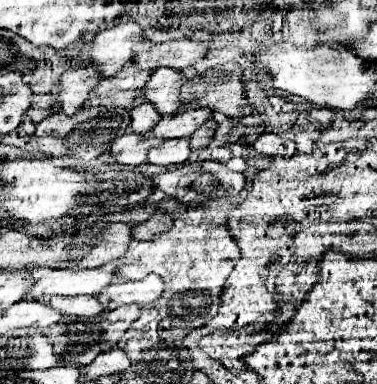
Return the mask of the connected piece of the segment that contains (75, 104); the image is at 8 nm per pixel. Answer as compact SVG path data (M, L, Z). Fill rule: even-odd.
M84 67L76 71L68 71L60 77L60 85L56 89L58 101L62 105L62 111L66 115L74 115L84 107L84 101L90 97L94 87L100 83L100 71L98 67Z

